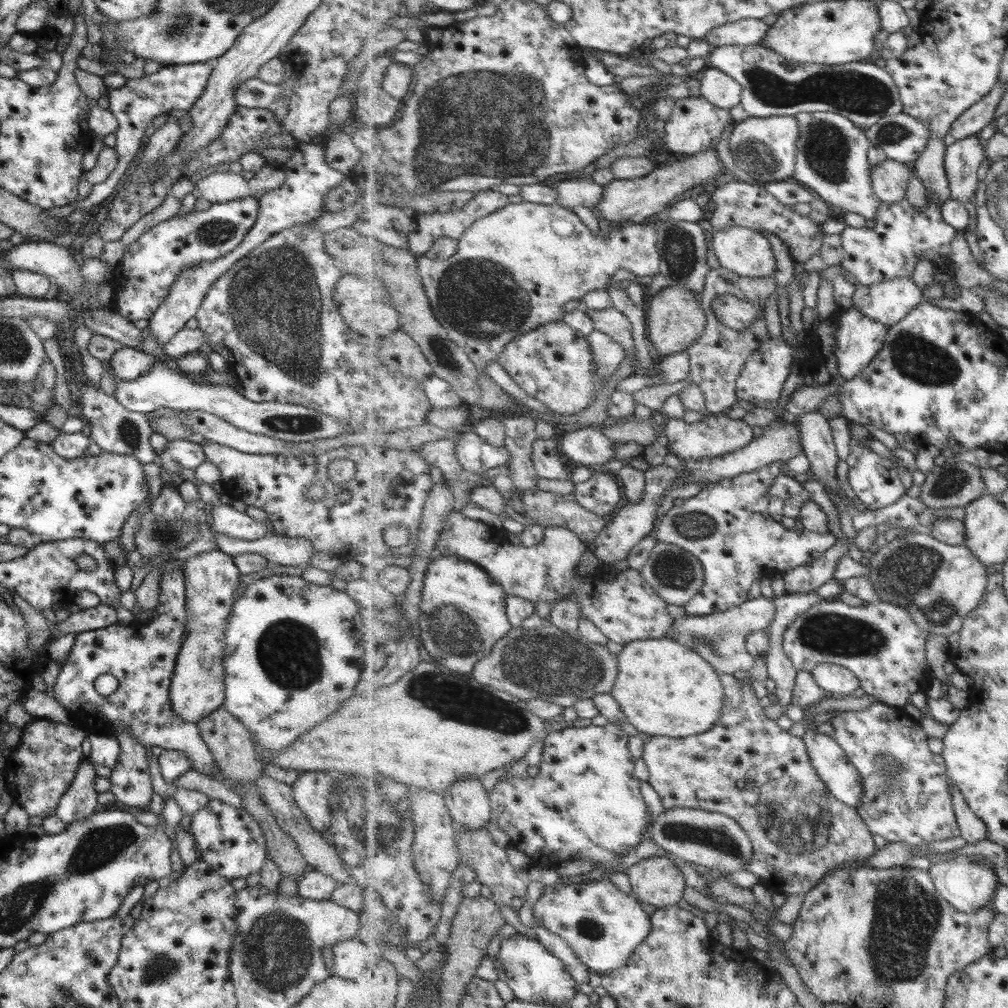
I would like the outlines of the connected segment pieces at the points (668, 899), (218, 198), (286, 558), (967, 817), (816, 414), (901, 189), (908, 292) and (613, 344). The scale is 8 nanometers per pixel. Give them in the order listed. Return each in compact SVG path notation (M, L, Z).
M667 857L643 859L629 867L626 874L633 896L656 909L679 904L688 886L681 869Z
M215 171L194 185L199 197L210 204L225 203L249 197L249 186L240 173L230 171Z
M213 531L213 539L216 550L231 558L252 553L261 556L269 566L294 566L301 570L311 567L309 558L314 551L305 538L291 539L273 534L255 540L237 540Z
M950 780L950 785L952 786L953 808L958 818L961 837L969 844L987 839L988 830L985 822L971 810L965 797L952 780Z
M818 410L806 412L795 419L802 438L803 453L810 462L810 469L815 477L826 483L836 494L841 494L837 482L837 456L830 419Z
M889 158L877 166L872 166L871 178L875 194L882 202L889 205L905 200L912 174L912 165Z
M892 278L877 284L856 285L854 306L889 330L925 301L911 278Z
M597 329L588 337L588 341L596 356L596 377L605 380L615 374L626 358L624 346Z

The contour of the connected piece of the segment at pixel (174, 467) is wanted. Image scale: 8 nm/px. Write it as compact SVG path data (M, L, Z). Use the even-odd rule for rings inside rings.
M172 440L167 441L159 452L159 466L171 474L179 472L181 468L194 470L205 461L205 455L199 440Z

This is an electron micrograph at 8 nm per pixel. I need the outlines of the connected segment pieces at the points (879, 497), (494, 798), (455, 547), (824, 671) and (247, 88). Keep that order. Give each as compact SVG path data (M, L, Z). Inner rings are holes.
M853 442L851 456L844 461L848 466L848 483L853 493L868 510L881 510L891 506L905 495L905 486L903 486L903 482L901 482L901 478L897 475L890 460L879 457L869 447Z
M607 723L604 726L589 725L587 727L566 727L556 733L547 733L542 739L542 748L540 754L540 762L538 764L538 773L535 777L528 777L525 774L518 774L514 776L506 776L506 778L499 778L500 781L493 787L490 794L490 802L492 806L491 822L496 824L497 828L504 831L515 844L515 848L524 852L530 860L530 866L546 867L555 864L555 862L566 860L579 860L580 858L590 858L601 864L608 875L616 872L615 865L617 860L627 854L629 850L633 850L635 846L639 846L644 840L646 830L651 833L649 812L647 812L647 804L643 800L641 794L641 782L639 778L635 777L635 759L633 754L629 752L629 736L621 730L619 725Z
M461 510L452 511L446 520L441 539L437 542L436 548L441 552L442 557L455 556L476 563L491 576L493 581L501 583L507 596L525 598L525 600L533 602L535 606L538 602L546 602L550 607L560 606L567 600L575 600L579 604L582 618L591 620L607 635L607 638L617 644L625 646L631 641L670 638L674 629L672 626L675 619L667 612L669 603L661 598L661 595L645 581L639 571L628 568L619 572L614 580L605 581L603 576L605 576L607 568L601 566L597 573L593 573L589 577L581 577L579 575L581 558L590 549L590 545L583 543L577 537L577 534L574 534L571 530L555 526L545 527L545 539L540 544L531 547L523 544L514 546L509 542L509 536L503 530L490 526L483 521L471 519L465 516Z
M821 664L812 673L817 684L833 694L852 695L861 688L861 680L853 671L835 664Z
M258 77L249 78L241 84L235 86L233 90L233 101L236 106L245 108L262 108L267 109L275 104L275 100L279 98L281 90L273 84L266 84Z

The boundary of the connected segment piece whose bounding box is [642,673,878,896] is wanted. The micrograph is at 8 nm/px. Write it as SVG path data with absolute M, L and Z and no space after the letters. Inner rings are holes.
M728 673L719 674L719 678L724 684L726 700L724 701L724 710L722 710L720 721L711 730L687 738L653 736L650 741L644 744L642 758L649 770L648 782L659 794L664 810L673 810L673 808L699 809L705 810L705 812L719 812L734 818L748 832L754 848L753 858L746 866L748 868L747 871L757 876L759 884L765 886L771 892L776 891L786 896L807 894L813 887L818 885L823 877L831 870L835 870L835 868L842 868L844 864L849 863L857 863L859 867L868 866L868 860L878 849L875 846L875 840L873 840L872 830L864 821L864 818L860 816L857 809L849 807L844 802L841 802L841 799L833 796L828 784L820 777L820 774L817 774L817 769L813 766L812 758L808 753L808 746L803 738L789 734L775 720L765 716L764 707L759 704L760 698L750 686L753 680L737 680L735 676Z

